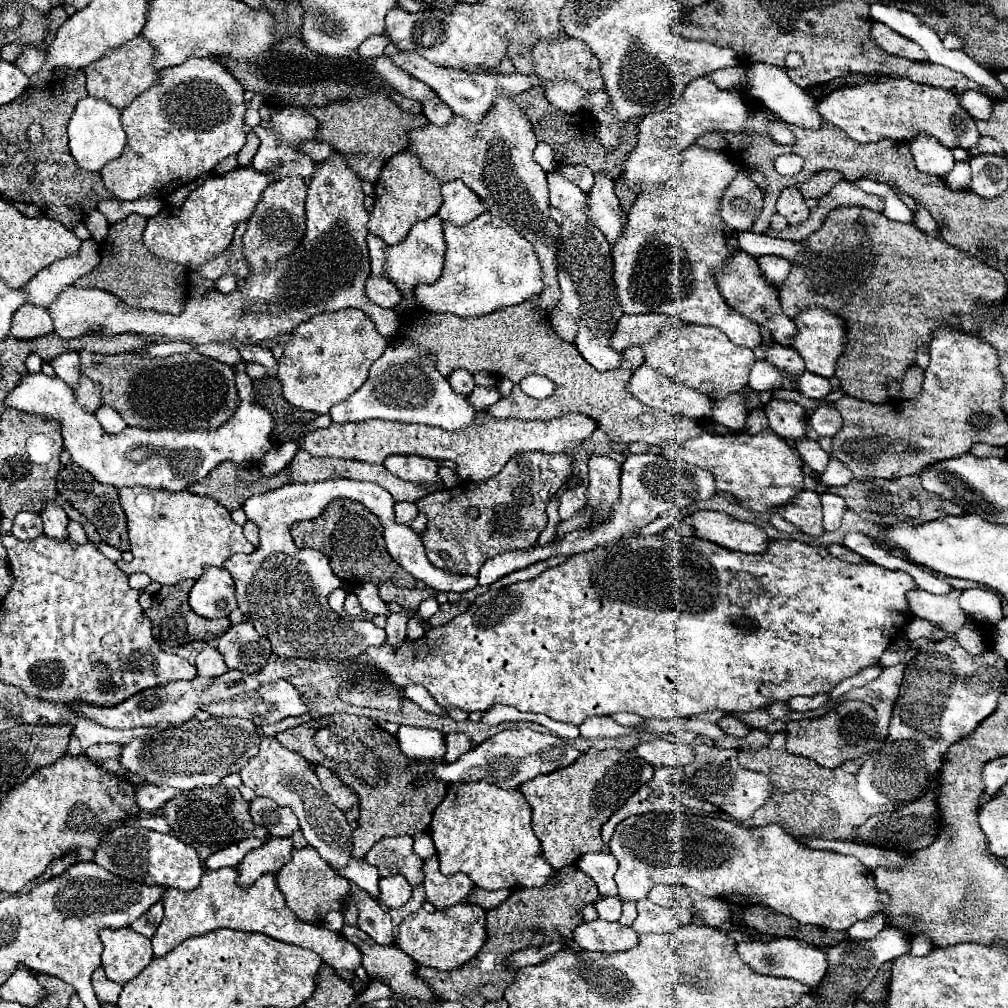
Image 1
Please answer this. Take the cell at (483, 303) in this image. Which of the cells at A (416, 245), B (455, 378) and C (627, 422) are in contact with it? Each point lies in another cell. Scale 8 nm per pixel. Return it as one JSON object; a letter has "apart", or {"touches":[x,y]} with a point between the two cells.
{"A":{"touches":[443,259]},"B":"apart","C":{"touches":[503,307]}}

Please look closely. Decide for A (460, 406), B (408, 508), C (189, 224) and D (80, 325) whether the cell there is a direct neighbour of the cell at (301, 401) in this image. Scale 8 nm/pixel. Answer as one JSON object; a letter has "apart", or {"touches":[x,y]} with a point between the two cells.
{"A":{"touches":[363,382]},"B":"apart","C":"apart","D":{"touches":[343,309]}}

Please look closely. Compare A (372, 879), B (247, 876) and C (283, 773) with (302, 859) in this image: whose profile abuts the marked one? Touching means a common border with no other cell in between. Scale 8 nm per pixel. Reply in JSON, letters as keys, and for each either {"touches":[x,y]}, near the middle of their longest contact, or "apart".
{"A":{"touches":[341,875]},"B":{"touches":[288,860]},"C":{"touches":[321,857]}}

